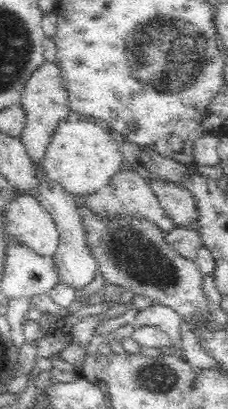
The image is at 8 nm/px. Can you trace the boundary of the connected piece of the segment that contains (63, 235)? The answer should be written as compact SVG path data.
M38 160L32 164L34 164L35 171L37 171L35 175L35 181L37 182L31 191L31 196L35 197L49 211L59 232L59 245L54 257L55 265L59 266L58 283L82 288L95 279L95 275L99 272L99 264L94 258L89 245L87 245L84 218L82 218L82 214L78 210L76 195L66 191L66 188L60 182L50 179L44 169L43 160Z

